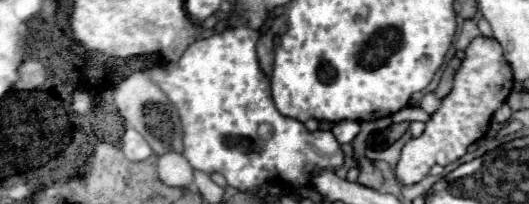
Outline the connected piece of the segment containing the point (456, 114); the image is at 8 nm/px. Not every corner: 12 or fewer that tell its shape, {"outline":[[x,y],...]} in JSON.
{"outline":[[476,37],[454,89],[394,169],[416,185],[486,135],[512,91],[496,39]]}

